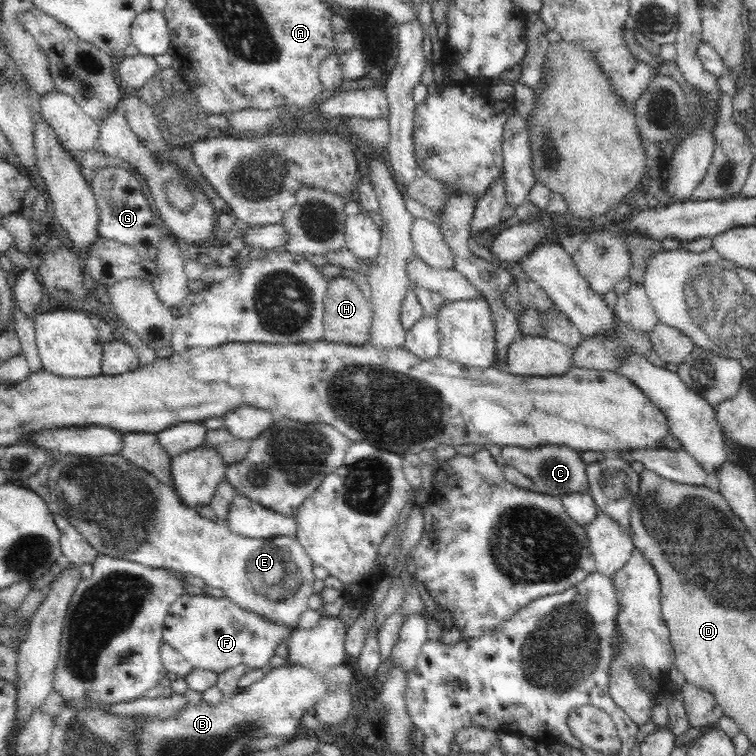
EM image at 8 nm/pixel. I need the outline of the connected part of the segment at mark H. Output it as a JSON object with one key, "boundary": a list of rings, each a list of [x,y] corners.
{"boundary":[[[339,275],[328,281],[324,299],[324,341],[343,343],[354,347],[365,346],[370,336],[373,308],[370,301],[362,295],[362,289],[350,278]]]}

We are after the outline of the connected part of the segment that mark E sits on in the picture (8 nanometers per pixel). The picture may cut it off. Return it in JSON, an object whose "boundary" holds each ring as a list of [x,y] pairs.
{"boundary":[[[121,454],[104,455],[96,458],[90,456],[73,456],[64,455],[61,456],[62,460],[56,460],[50,462],[51,468],[49,469],[50,476],[48,477],[48,486],[50,486],[50,502],[48,502],[49,509],[53,513],[58,513],[64,517],[64,519],[70,521],[78,532],[82,534],[82,537],[92,545],[95,550],[100,554],[106,554],[106,556],[131,560],[147,567],[163,568],[178,570],[182,572],[188,572],[192,576],[198,576],[202,578],[204,584],[212,586],[214,588],[220,588],[225,594],[225,598],[230,599],[232,603],[238,604],[240,608],[246,612],[257,614],[274,624],[281,624],[282,626],[289,626],[289,628],[297,628],[298,621],[302,612],[308,610],[308,600],[313,596],[314,589],[312,588],[314,581],[316,580],[312,572],[313,560],[308,556],[305,548],[299,543],[299,541],[290,536],[274,536],[270,539],[254,539],[246,536],[240,536],[234,534],[228,530],[226,524],[220,524],[214,522],[209,518],[203,517],[199,510],[186,506],[179,496],[173,491],[173,489],[167,484],[162,483],[150,472],[144,471],[142,468],[130,463],[126,458],[123,458]]]}

